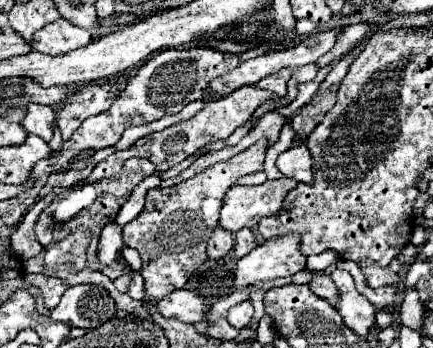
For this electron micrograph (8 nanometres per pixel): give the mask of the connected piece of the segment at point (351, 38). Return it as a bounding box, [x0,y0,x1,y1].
[316,23,374,67]

